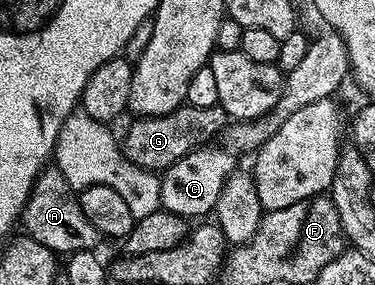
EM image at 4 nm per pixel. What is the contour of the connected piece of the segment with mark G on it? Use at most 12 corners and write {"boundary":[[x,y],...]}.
{"boundary":[[218,105],[130,120],[121,150],[162,173],[228,126]]}

